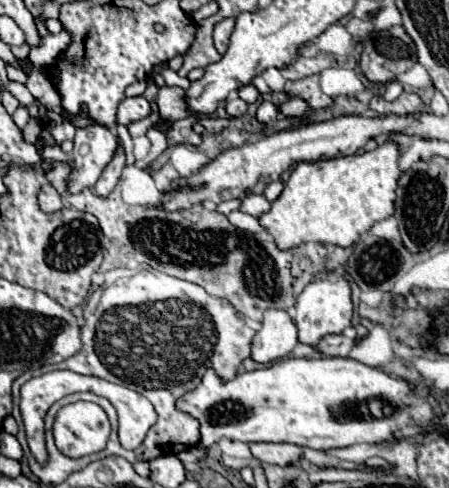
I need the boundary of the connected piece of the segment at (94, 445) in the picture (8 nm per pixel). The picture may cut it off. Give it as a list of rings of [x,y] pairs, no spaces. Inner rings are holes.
[[[73,402],[63,406],[53,424],[55,446],[69,458],[101,452],[111,434],[109,418],[93,402]]]

